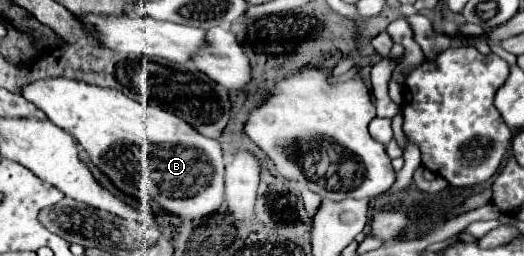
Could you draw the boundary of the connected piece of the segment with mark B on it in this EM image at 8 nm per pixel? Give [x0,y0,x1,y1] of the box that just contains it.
[22,78,224,218]

